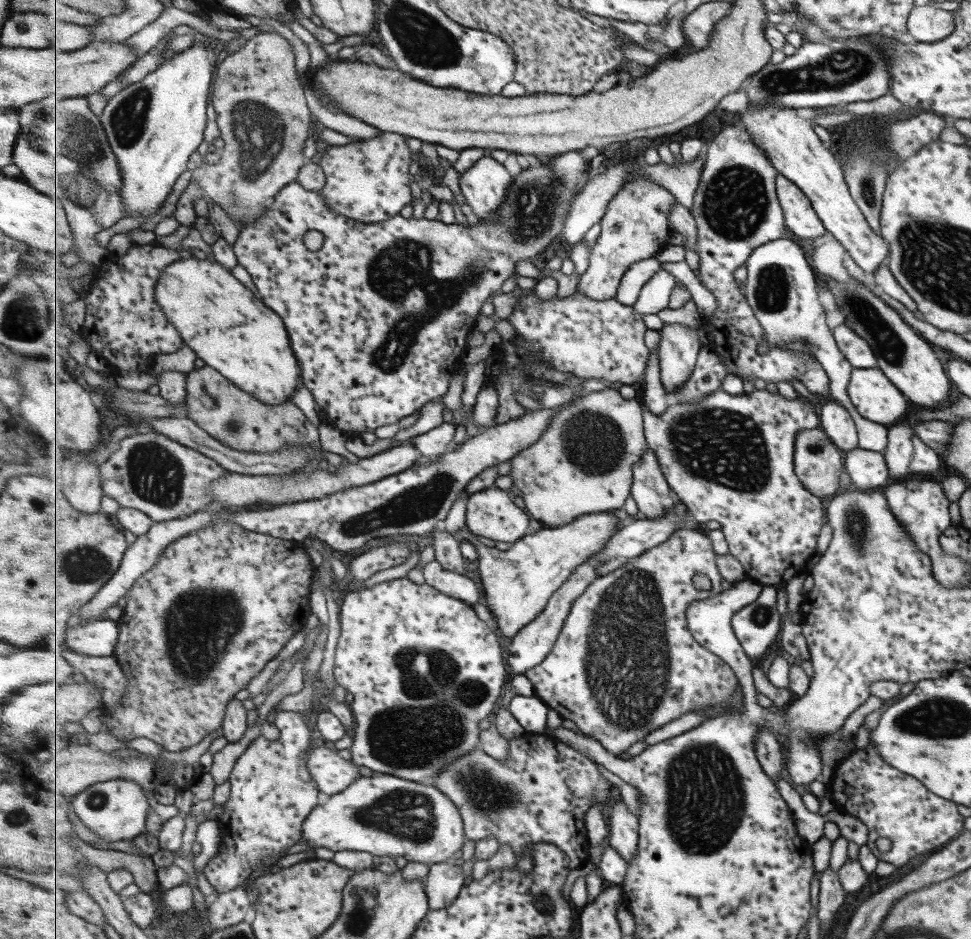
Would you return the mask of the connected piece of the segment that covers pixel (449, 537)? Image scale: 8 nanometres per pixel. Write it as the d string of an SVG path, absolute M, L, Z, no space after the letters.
M435 528L430 535L433 539L432 546L436 553L436 560L443 565L443 568L467 574L467 564L465 563L468 560L462 556L460 537L451 532L439 530L439 528Z

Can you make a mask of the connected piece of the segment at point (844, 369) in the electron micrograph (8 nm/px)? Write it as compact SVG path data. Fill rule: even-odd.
M779 238L756 249L745 266L748 275L745 282L746 297L756 318L761 322L762 329L765 330L765 338L762 338L763 344L759 346L759 354L765 355L773 348L783 349L785 344L791 342L807 342L811 346L813 358L826 372L829 394L837 404L847 409L853 419L858 438L857 446L863 450L882 453L887 446L887 427L863 418L850 404L847 388L851 380L852 364L841 354L825 324L823 308L813 290L815 286L813 268L807 262L805 252L793 240Z

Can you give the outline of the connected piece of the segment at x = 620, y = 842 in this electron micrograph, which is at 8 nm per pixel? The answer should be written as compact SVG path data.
M621 796L618 802L612 801L607 814L609 814L609 844L629 863L639 854L639 817L629 810L629 804L625 804Z

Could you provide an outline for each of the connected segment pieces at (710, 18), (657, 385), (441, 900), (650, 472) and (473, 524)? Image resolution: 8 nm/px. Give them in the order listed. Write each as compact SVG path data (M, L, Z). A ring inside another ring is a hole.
M709 1L703 3L686 16L683 20L684 34L689 43L691 43L691 47L695 49L691 55L704 50L709 45L709 42L711 42L712 39L712 34L716 32L717 24L720 24L721 20L725 20L725 17L729 16L729 11L731 11L731 9L733 9L732 2Z
M660 345L657 349L653 349L652 355L649 357L649 368L646 372L644 380L645 394L643 396L643 404L645 409L649 409L653 414L665 415L665 411L669 409L667 404L667 390L663 386L660 372Z
M451 861L430 865L429 868L425 890L429 894L430 910L443 910L456 901L469 880L463 876L461 866Z
M653 448L645 450L634 469L632 498L639 515L649 520L664 518L675 508L677 497L671 488Z
M487 488L469 497L467 528L473 534L495 542L509 542L507 520L507 492L502 488Z

